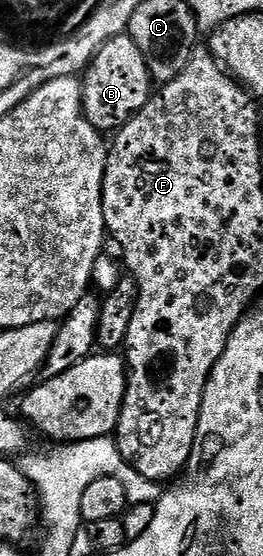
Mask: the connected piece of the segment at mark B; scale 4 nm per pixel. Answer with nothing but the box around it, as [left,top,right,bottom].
[81,35,153,134]

